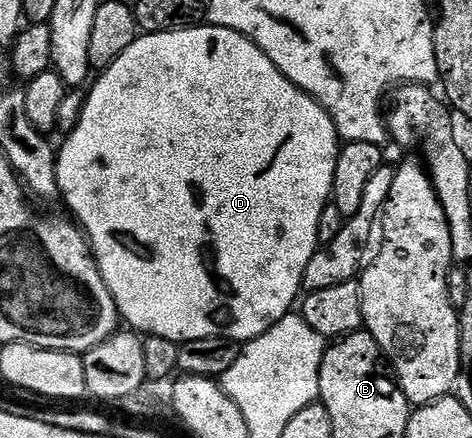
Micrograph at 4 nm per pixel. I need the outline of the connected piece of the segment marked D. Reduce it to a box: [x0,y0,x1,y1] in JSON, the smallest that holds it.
[56,24,342,344]

